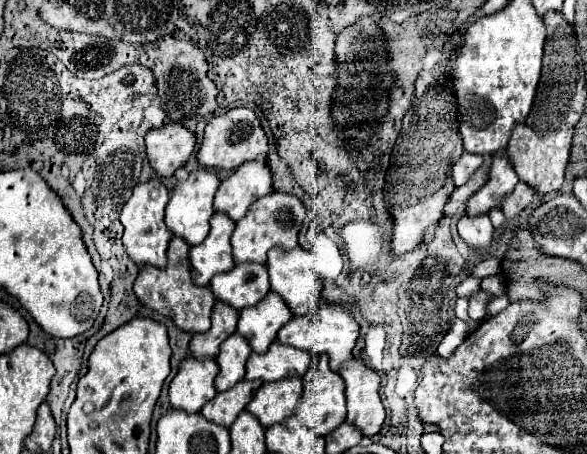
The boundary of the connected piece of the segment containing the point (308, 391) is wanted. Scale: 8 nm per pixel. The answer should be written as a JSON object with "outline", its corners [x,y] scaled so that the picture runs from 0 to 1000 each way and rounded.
{"outline":[[[554,778],[540,782],[530,795],[526,817],[516,826],[516,870],[509,879],[503,914],[509,919],[509,927],[516,936],[533,945],[540,958],[557,958],[578,932],[588,927],[588,857],[584,857],[584,835],[581,835],[578,822],[560,813],[560,786]]]}

